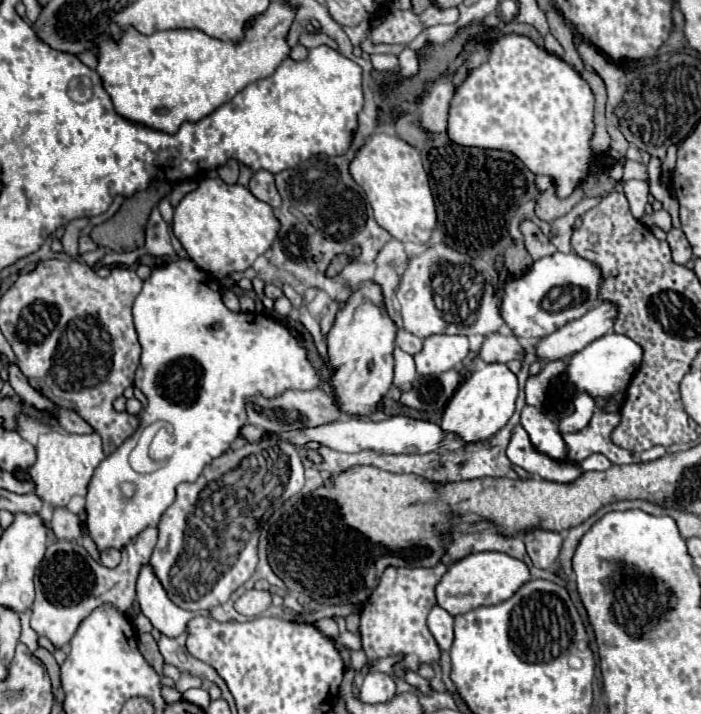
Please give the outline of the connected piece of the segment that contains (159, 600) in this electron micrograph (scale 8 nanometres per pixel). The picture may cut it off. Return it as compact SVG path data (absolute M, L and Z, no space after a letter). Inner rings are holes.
M144 564L138 574L138 602L142 608L142 614L152 622L154 628L158 628L162 634L176 638L186 630L186 624L194 618L192 612L178 608L162 588L158 576L150 568L150 564Z

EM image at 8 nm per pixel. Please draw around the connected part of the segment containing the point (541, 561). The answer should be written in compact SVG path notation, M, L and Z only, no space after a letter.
M532 530L524 534L526 550L536 568L550 568L560 554L562 534L550 530Z

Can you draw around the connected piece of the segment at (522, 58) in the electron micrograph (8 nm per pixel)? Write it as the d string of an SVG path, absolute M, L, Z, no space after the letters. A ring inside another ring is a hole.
M506 34L490 48L488 60L472 68L464 84L456 88L450 102L448 136L462 146L512 152L530 172L552 176L558 196L566 198L578 182L604 166L604 156L590 164L592 116L594 94L568 62L536 46L528 36Z

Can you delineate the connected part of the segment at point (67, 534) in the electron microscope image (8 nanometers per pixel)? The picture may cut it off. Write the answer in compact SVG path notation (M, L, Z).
M56 508L50 520L50 530L58 540L78 540L80 538L80 518L68 508Z

